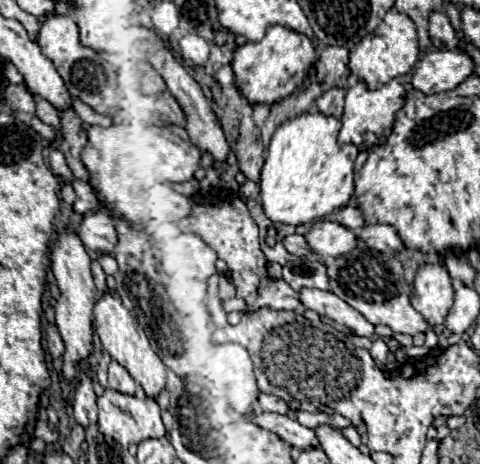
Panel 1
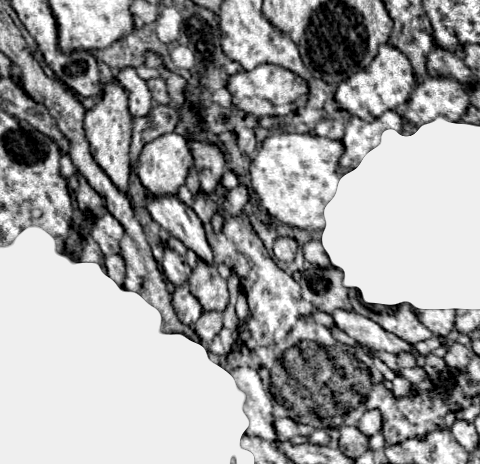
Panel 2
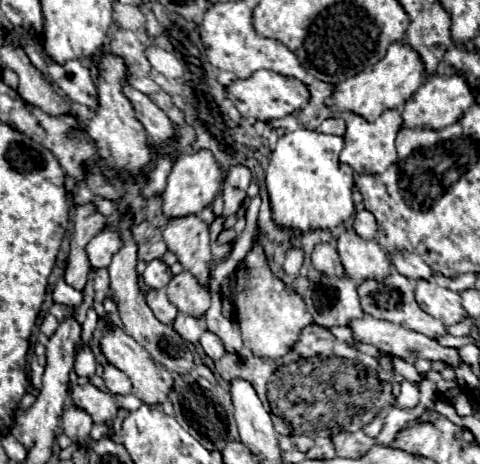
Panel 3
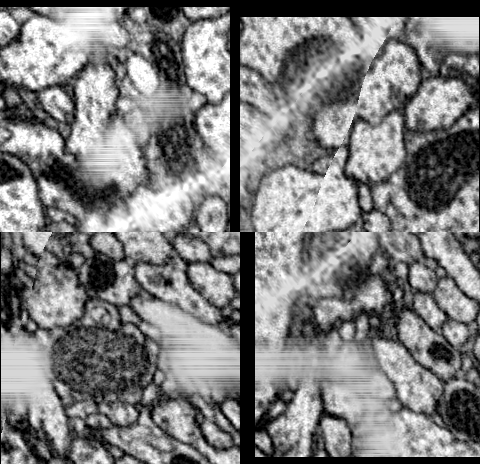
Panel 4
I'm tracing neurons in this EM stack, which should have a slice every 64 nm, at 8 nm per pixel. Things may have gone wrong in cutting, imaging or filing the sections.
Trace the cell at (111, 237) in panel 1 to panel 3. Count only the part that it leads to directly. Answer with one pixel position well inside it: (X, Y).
(103, 247)

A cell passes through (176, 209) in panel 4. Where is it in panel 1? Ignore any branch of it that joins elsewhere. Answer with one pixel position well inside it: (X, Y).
(168, 157)

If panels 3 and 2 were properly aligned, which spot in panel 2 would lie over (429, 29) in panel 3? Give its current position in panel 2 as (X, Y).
(410, 36)

